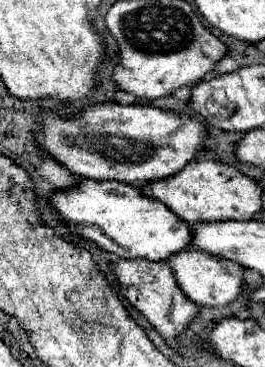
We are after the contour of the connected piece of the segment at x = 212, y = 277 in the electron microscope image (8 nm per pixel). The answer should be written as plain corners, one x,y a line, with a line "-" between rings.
181,250
169,256
165,262
173,270
177,286
183,290
183,294
199,306
225,306
233,302
241,292
241,280
245,268
231,260
223,260
219,256
211,256
197,250

